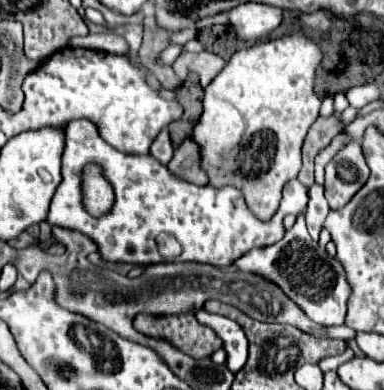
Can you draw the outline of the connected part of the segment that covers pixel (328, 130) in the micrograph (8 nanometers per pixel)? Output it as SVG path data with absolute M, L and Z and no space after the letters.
M335 112L331 118L319 118L317 122L313 122L313 126L309 128L309 134L305 138L303 144L303 168L297 176L299 182L303 182L305 186L313 186L313 158L319 150L323 150L325 146L329 146L329 142L343 130L343 126L339 124L339 112Z

